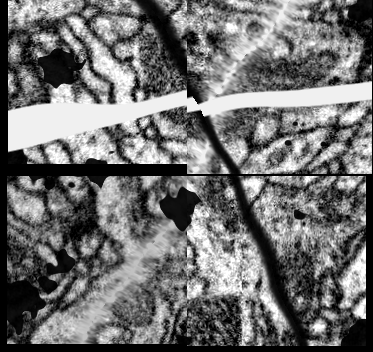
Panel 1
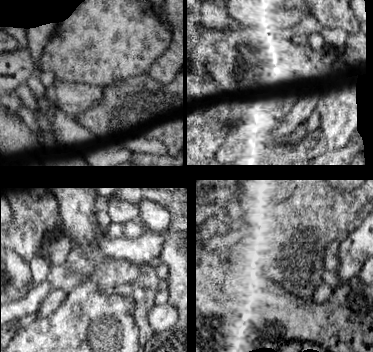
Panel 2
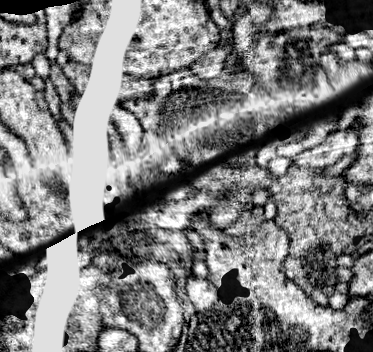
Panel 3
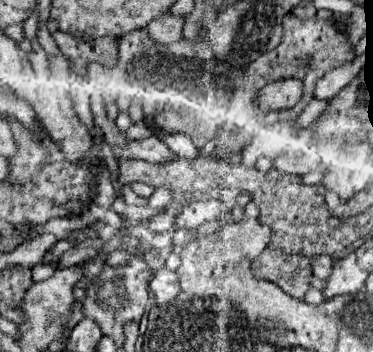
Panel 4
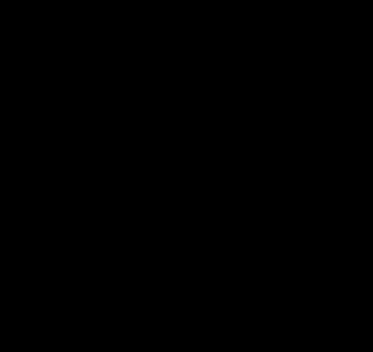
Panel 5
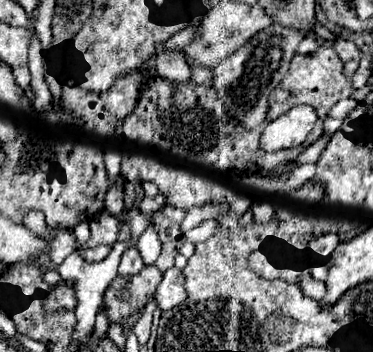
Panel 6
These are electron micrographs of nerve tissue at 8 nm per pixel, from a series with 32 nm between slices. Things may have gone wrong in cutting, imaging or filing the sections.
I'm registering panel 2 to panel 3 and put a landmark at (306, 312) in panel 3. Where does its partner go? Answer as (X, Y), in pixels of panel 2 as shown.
(286, 305)

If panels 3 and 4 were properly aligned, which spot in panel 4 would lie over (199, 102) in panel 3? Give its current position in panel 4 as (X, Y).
(161, 64)

